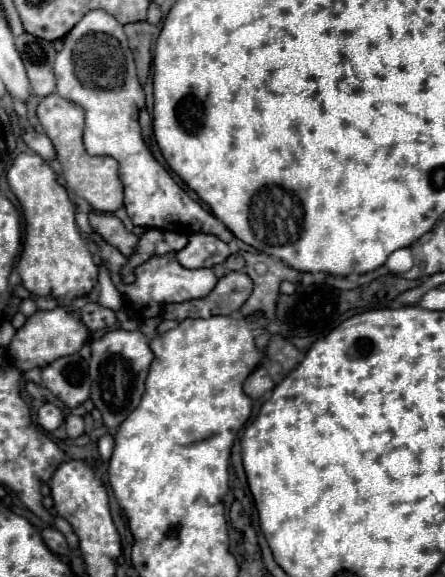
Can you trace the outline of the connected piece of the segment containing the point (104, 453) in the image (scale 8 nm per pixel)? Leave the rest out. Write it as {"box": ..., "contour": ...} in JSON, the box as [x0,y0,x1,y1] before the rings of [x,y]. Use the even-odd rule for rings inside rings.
{"box":[98,435,114,462],"contour":[[[111,435],[104,436],[98,443],[99,457],[102,461],[106,462],[112,456],[114,447],[114,438]]]}

